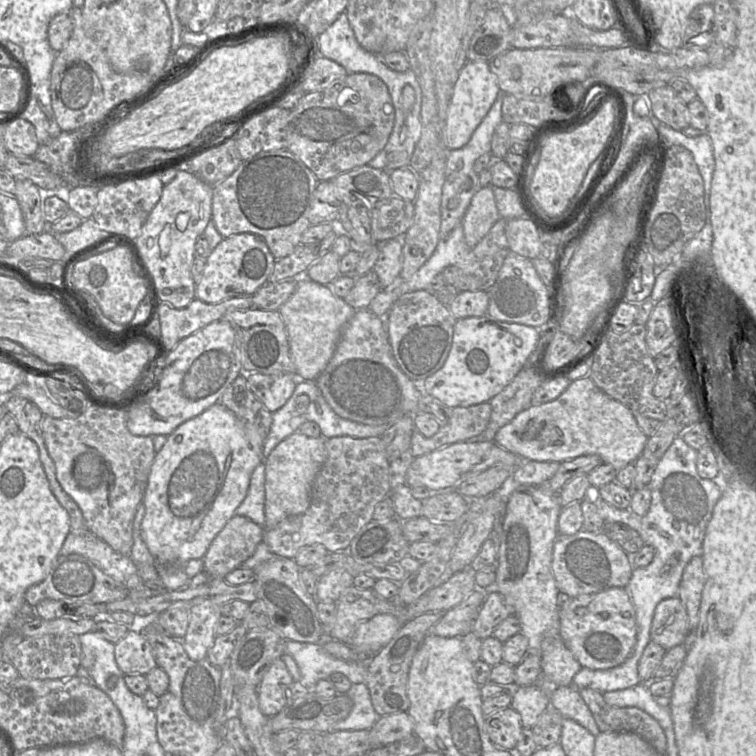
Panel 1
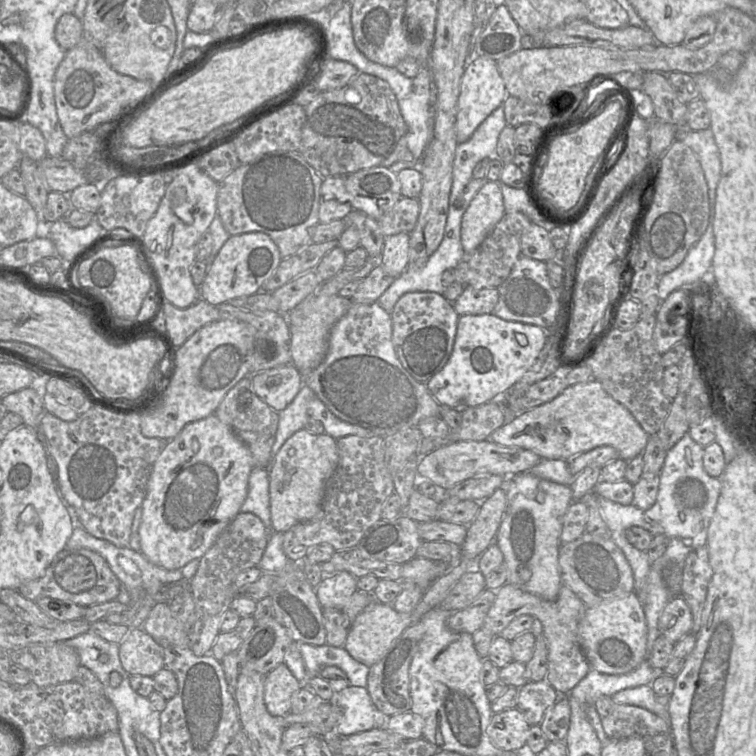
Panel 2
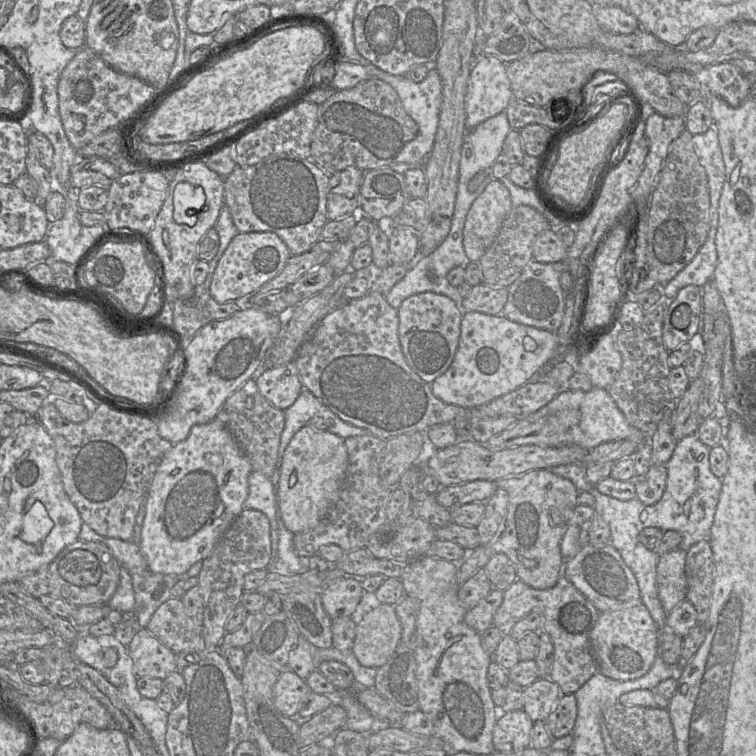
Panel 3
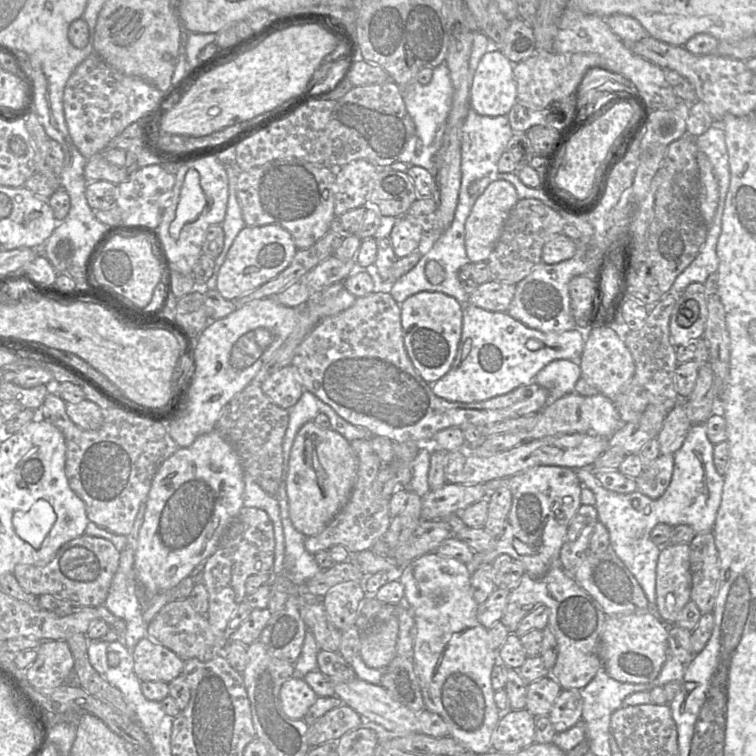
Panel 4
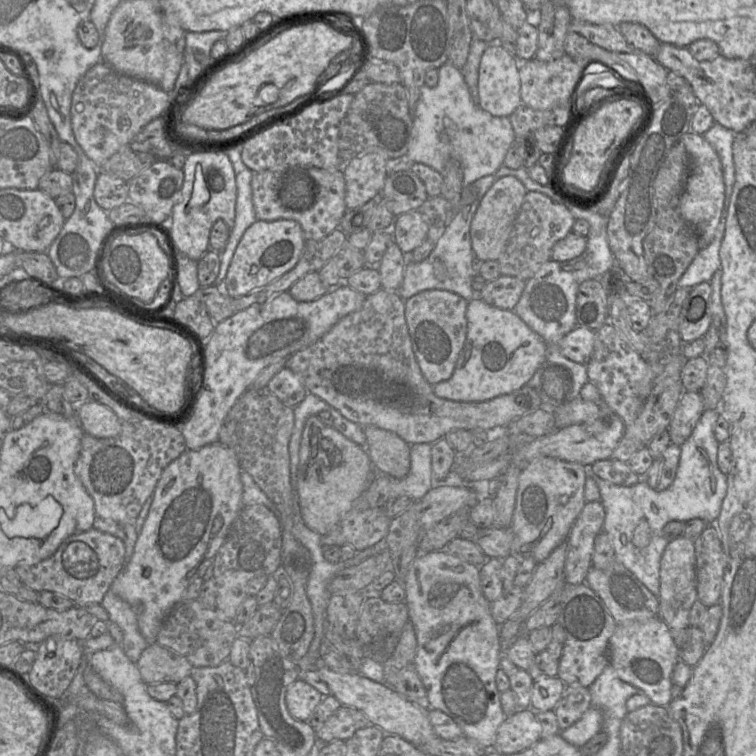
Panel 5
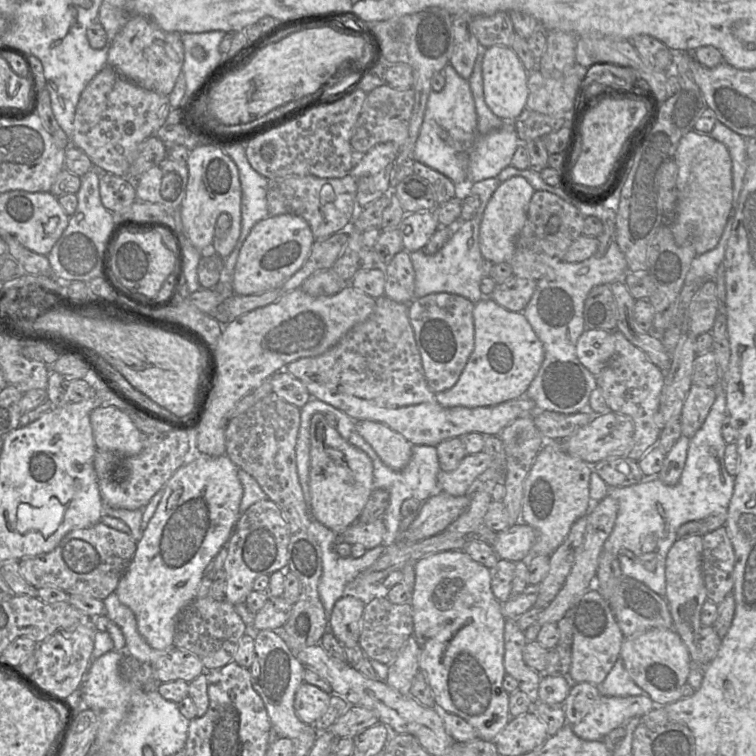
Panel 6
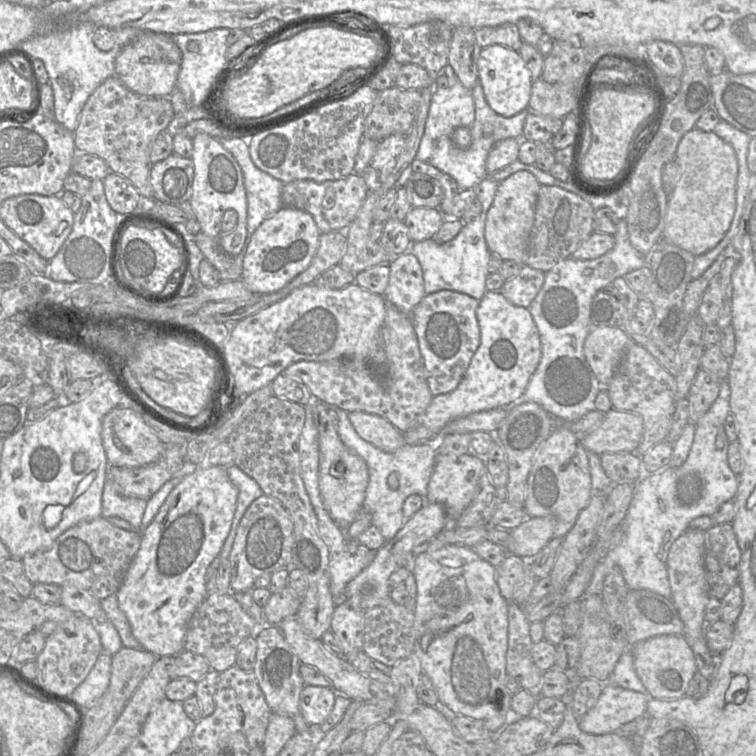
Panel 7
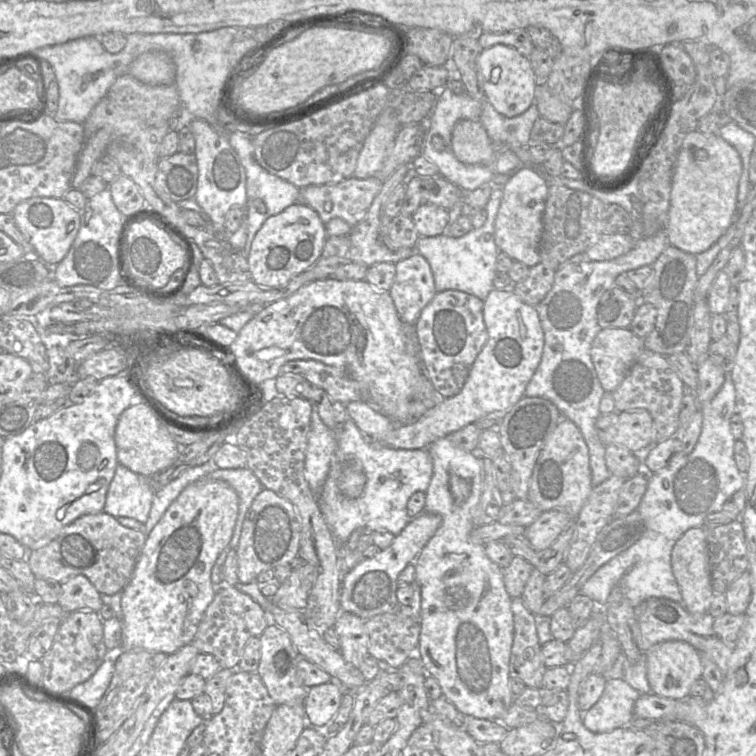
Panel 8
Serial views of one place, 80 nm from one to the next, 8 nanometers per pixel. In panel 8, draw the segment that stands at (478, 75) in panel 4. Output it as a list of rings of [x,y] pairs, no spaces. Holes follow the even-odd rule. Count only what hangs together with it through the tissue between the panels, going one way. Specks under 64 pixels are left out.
[[[496,44],[483,49],[477,65],[483,79],[486,99],[502,115],[512,118],[524,113],[535,100],[535,75],[528,57],[515,48]]]

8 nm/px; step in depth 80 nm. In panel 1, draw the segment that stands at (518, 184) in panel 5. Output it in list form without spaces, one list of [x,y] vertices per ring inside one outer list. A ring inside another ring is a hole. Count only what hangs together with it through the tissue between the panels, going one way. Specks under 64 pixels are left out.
[[[481,187],[472,197],[464,214],[464,238],[470,248],[475,247],[500,218],[492,187]]]

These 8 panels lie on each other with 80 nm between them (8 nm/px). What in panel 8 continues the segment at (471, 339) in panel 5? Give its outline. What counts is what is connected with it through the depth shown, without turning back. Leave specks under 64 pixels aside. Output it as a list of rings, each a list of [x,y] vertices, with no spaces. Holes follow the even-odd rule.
[[[493,289],[484,301],[483,319],[488,339],[477,355],[460,392],[443,399],[417,420],[395,425],[391,430],[376,438],[374,440],[376,443],[395,449],[428,448],[437,439],[475,423],[490,413],[507,412],[525,396],[526,387],[540,364],[544,349],[544,332],[536,307],[524,303],[512,289]]]

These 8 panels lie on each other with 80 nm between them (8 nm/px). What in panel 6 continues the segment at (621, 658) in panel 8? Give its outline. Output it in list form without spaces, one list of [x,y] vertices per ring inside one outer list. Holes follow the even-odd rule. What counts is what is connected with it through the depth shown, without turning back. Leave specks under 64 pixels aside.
[[[648,695],[600,696],[582,720],[572,726],[572,730],[583,740],[602,740],[615,728],[626,726],[629,719],[642,717],[653,707],[655,702]]]

